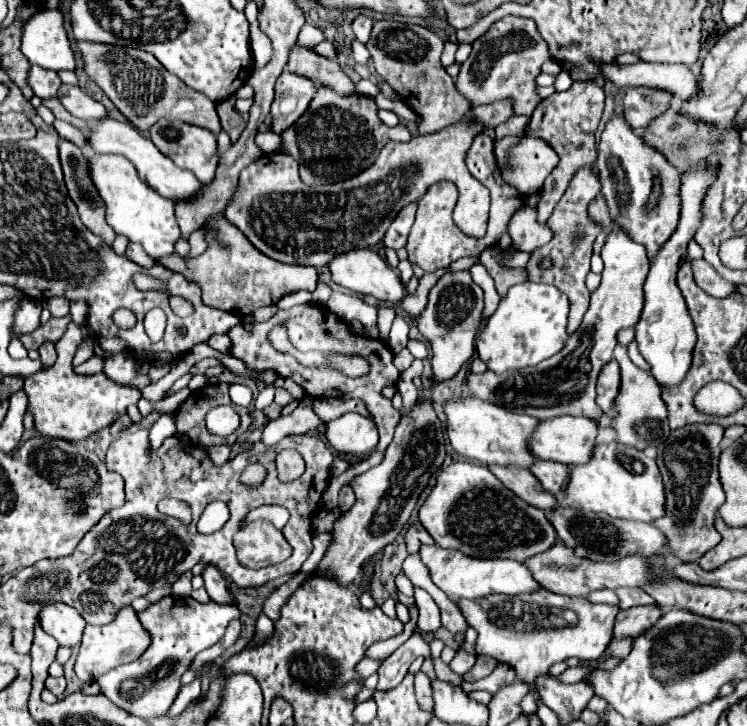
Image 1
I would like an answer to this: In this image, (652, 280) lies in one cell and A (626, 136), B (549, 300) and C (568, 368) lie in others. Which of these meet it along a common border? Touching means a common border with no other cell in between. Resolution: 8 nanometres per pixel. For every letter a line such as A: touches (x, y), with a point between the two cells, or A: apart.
A: touches (678, 220)
B: apart
C: touches (643, 294)

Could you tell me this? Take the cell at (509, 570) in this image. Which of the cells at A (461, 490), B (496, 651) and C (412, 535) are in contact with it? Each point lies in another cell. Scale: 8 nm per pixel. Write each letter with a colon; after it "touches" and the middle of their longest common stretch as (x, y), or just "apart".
A: touches (475, 556)
B: touches (496, 594)
C: touches (424, 543)

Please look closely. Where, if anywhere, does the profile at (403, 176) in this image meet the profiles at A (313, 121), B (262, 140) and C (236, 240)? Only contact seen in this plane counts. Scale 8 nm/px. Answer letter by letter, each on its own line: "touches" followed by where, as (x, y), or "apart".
A: touches (341, 179)
B: touches (271, 152)
C: touches (260, 250)

